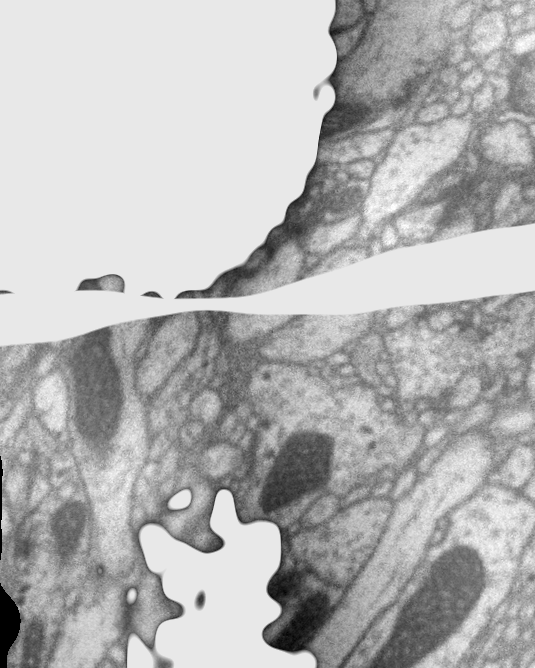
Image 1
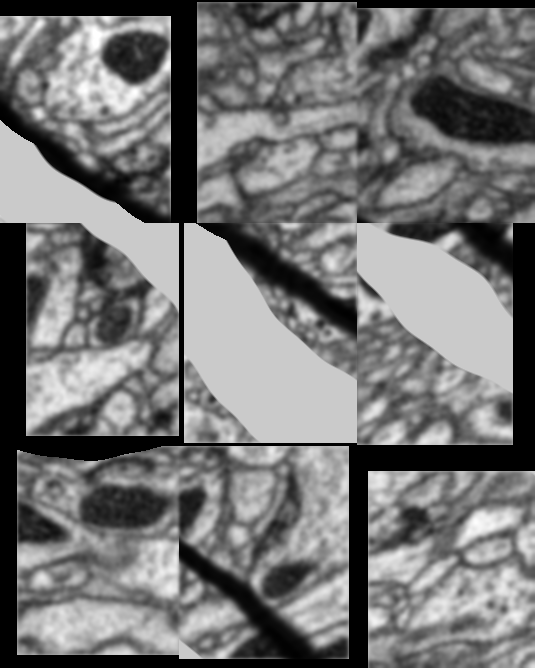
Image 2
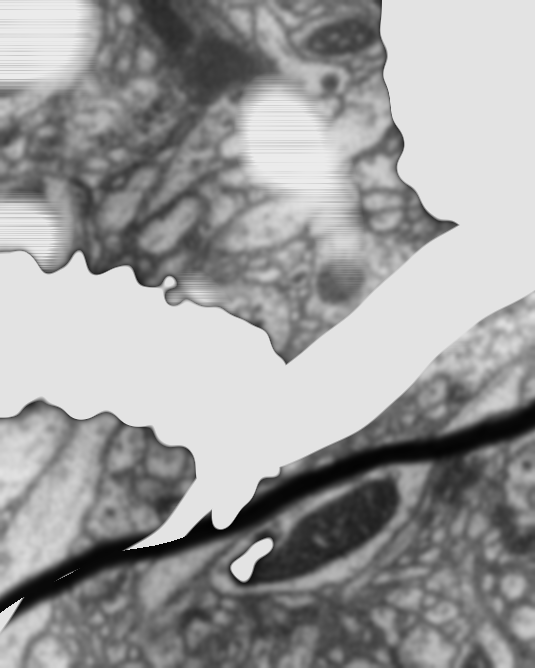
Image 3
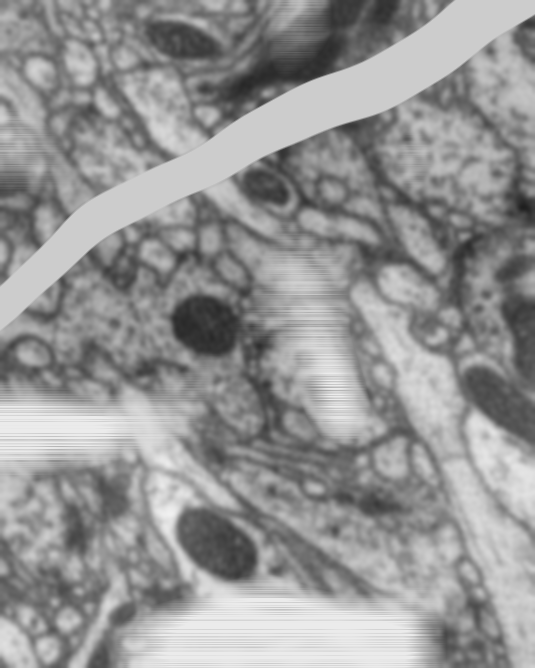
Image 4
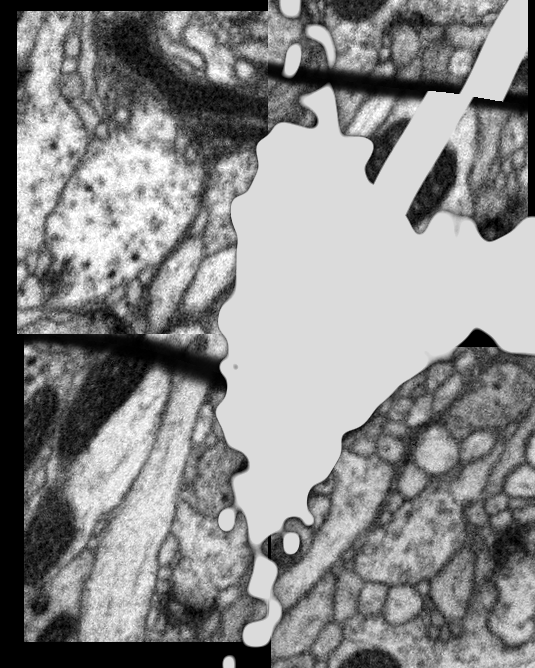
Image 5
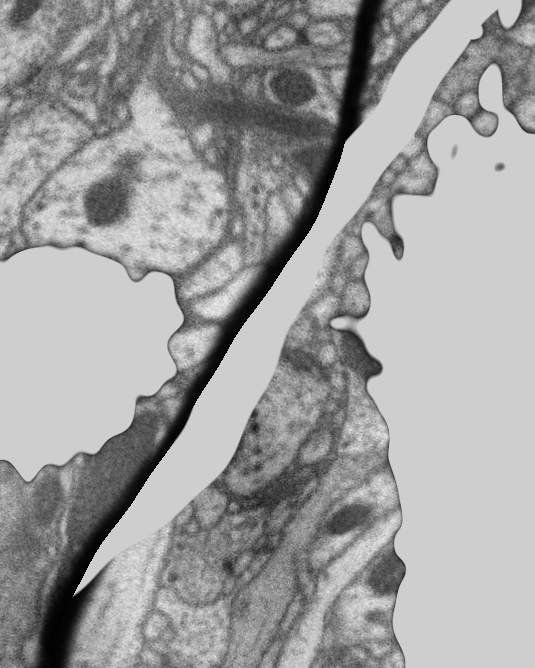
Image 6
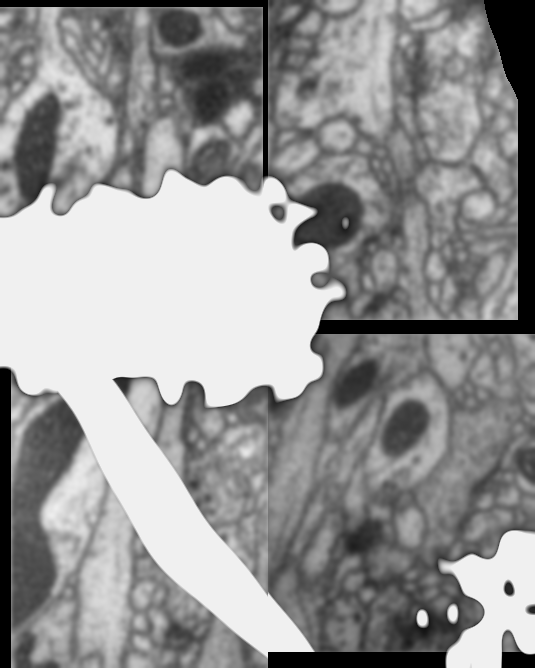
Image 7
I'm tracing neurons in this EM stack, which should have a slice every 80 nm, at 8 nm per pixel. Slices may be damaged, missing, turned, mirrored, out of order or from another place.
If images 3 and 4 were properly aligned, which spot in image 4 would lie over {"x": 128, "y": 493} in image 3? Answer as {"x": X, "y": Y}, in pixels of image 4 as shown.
{"x": 428, "y": 506}

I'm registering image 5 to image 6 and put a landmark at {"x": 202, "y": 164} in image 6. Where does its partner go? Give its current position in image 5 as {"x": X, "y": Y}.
{"x": 186, "y": 151}

